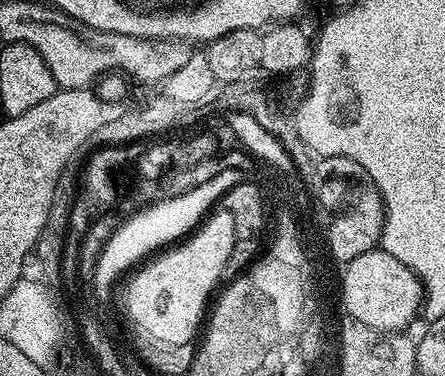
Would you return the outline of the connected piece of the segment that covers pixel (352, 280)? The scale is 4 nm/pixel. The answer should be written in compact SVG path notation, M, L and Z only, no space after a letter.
M375 249L358 255L344 267L343 273L345 274L342 277L342 283L340 279L341 305L346 307L348 313L356 317L357 321L362 321L364 325L371 326L372 329L382 332L405 332L409 328L409 323L423 310L424 292L417 275L412 273L412 269L408 269L408 265L396 261L396 257L392 257L392 253L384 249Z

